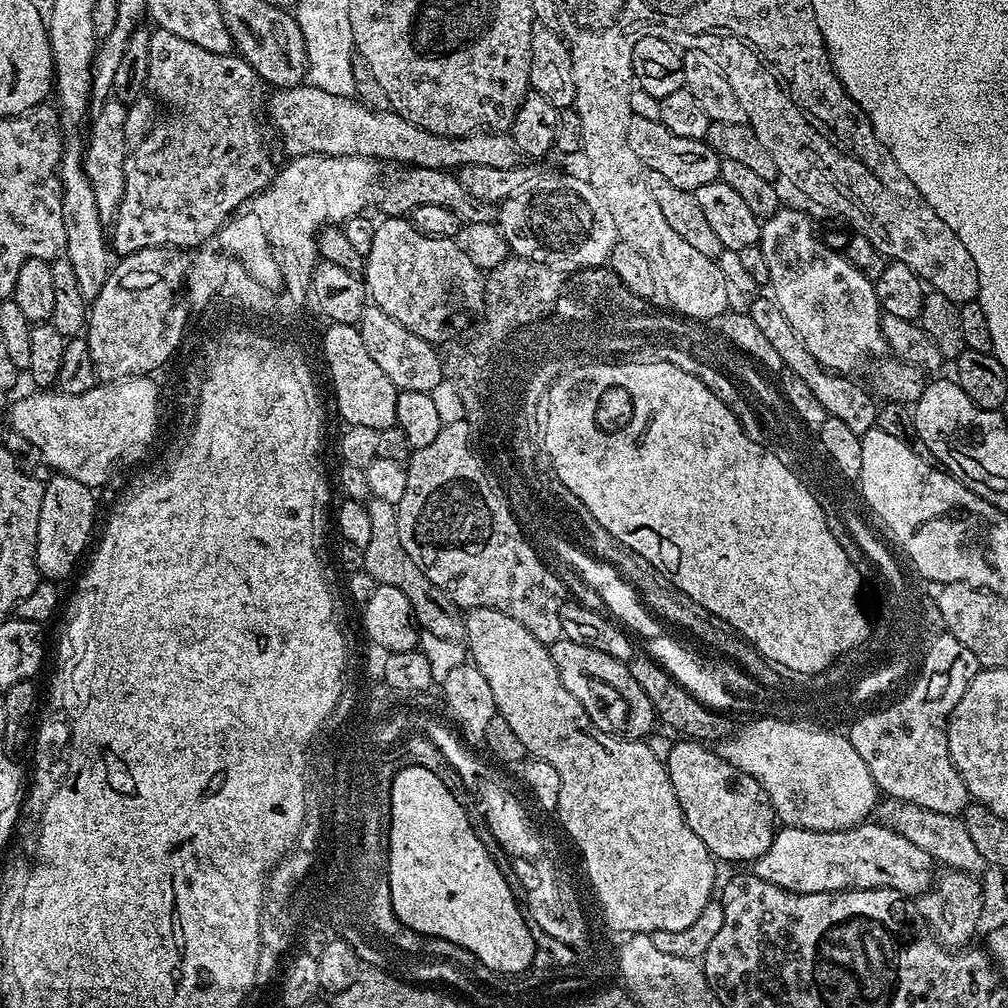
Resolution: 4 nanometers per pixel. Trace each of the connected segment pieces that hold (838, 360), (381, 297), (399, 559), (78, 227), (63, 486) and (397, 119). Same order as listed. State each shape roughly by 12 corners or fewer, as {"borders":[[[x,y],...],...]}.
{"borders":[[[800,208],[760,226],[768,284],[825,368],[885,351],[876,286]],[[377,223],[371,303],[433,346],[486,296],[455,239]],[[367,501],[364,571],[410,598],[434,638],[463,641],[465,613],[402,547],[396,505]],[[83,139],[60,154],[67,256],[89,302],[105,286],[110,240],[86,178]],[[44,484],[36,565],[48,582],[76,568],[96,524],[93,489]],[[305,82],[266,104],[289,157],[517,167],[511,135],[430,134]]]}

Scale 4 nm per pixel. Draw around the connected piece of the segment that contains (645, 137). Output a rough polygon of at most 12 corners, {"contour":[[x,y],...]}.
{"contour":[[632,116],[630,150],[649,173],[695,192],[720,179],[707,142]]}

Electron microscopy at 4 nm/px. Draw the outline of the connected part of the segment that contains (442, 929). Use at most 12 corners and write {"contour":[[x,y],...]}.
{"contour":[[428,769],[392,782],[394,914],[497,974],[536,948]]}

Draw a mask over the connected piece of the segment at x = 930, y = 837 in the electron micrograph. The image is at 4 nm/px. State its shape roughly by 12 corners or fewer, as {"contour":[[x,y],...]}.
{"contour":[[884,802],[878,816],[937,865],[979,877],[963,819]]}

